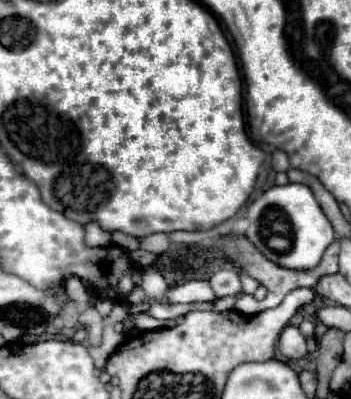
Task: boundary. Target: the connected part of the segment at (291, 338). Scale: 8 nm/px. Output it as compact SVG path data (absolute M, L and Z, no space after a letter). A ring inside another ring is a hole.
M285 328L279 336L279 350L283 356L293 358L293 360L307 356L307 344L305 344L305 336L301 334L301 330Z

